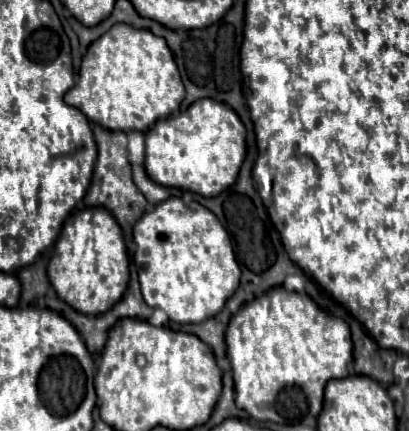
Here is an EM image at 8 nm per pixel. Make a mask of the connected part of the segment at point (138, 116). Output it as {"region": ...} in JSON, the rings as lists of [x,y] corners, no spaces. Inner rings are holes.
{"region":[[[114,25],[108,33],[104,33],[98,41],[94,41],[80,65],[76,85],[66,93],[66,103],[80,109],[90,121],[110,129],[110,131],[146,131],[160,117],[170,115],[180,107],[184,99],[184,85],[178,77],[178,67],[174,65],[174,57],[162,41],[162,37],[154,37],[150,31],[132,29],[130,25]]]}

